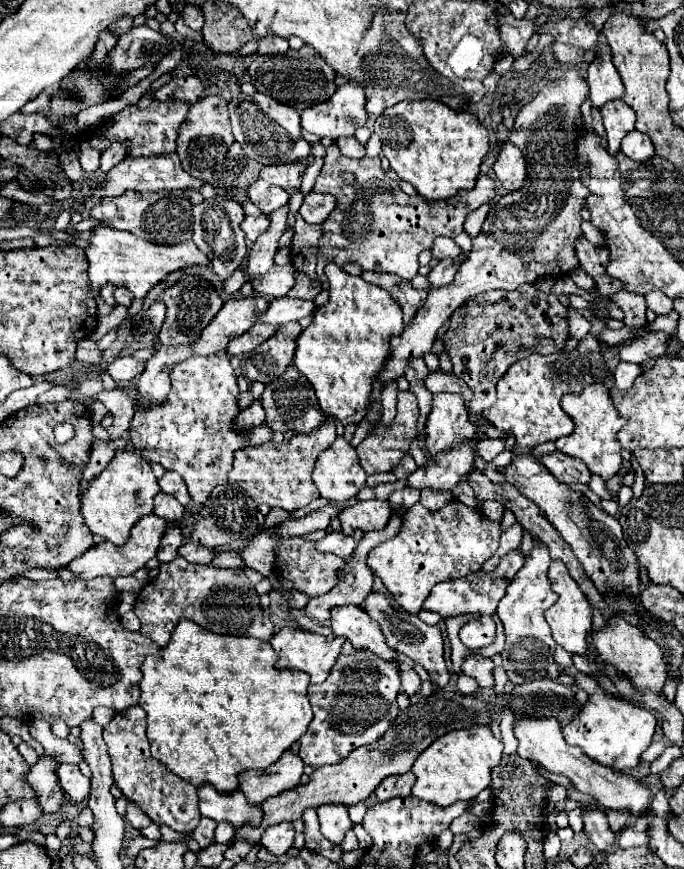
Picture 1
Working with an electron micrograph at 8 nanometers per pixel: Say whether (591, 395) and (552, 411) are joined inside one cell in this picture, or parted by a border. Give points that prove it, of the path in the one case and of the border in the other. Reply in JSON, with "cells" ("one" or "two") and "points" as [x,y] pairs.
{"cells":"two","points":[[572,433],[574,432],[575,422],[564,412],[561,405],[562,398],[569,393],[580,393],[586,386],[593,384],[595,381]]}

